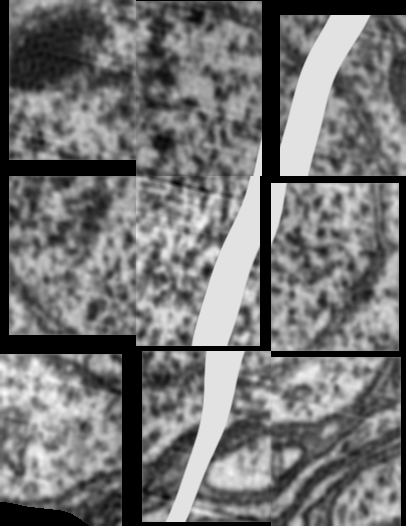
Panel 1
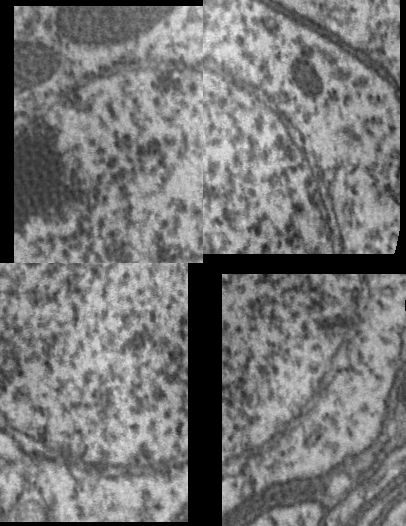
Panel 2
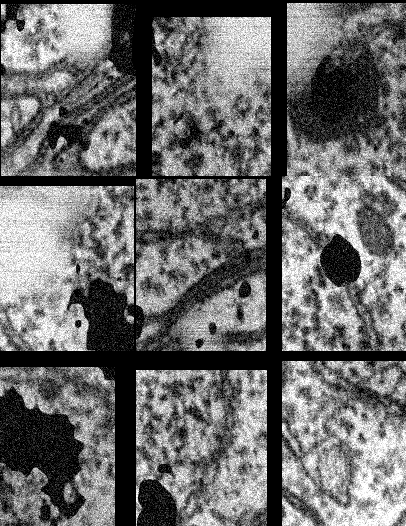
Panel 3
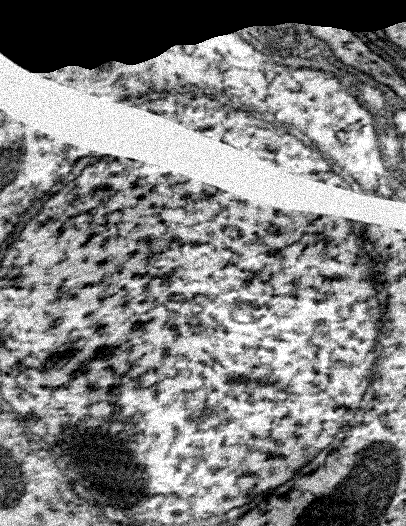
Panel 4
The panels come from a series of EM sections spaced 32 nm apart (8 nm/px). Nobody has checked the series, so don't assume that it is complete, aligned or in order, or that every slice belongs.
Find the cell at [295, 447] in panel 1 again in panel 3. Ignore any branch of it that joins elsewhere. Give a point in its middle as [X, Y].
[248, 308]

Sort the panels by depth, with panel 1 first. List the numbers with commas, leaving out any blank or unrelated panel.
1, 4, 3, 2

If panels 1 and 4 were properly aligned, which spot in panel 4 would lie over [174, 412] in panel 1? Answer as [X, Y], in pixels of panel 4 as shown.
[401, 251]

